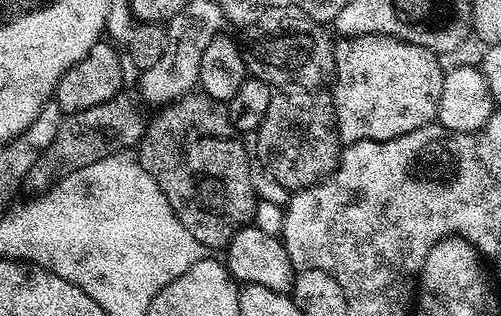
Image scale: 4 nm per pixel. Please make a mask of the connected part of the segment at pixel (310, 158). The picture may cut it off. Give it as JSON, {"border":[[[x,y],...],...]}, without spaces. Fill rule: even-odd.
{"border":[[[294,91],[271,92],[268,115],[256,131],[261,164],[286,189],[308,189],[329,178],[340,164],[344,142],[329,104],[321,105],[310,97],[297,97]]]}

